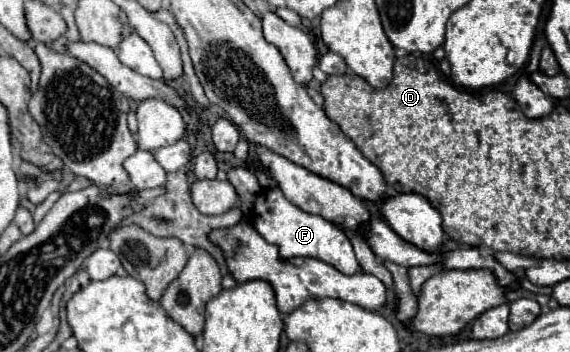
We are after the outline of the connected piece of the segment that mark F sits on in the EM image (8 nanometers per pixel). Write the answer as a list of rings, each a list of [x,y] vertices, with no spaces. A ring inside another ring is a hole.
[[[268,189],[268,191],[264,191],[256,197],[252,225],[268,243],[278,245],[280,255],[284,259],[290,259],[290,257],[316,257],[320,261],[330,263],[332,267],[336,267],[344,275],[354,275],[356,271],[360,271],[360,265],[356,261],[352,243],[346,237],[346,233],[342,229],[338,229],[334,223],[324,221],[318,215],[304,213],[302,209],[292,205],[280,189]]]

